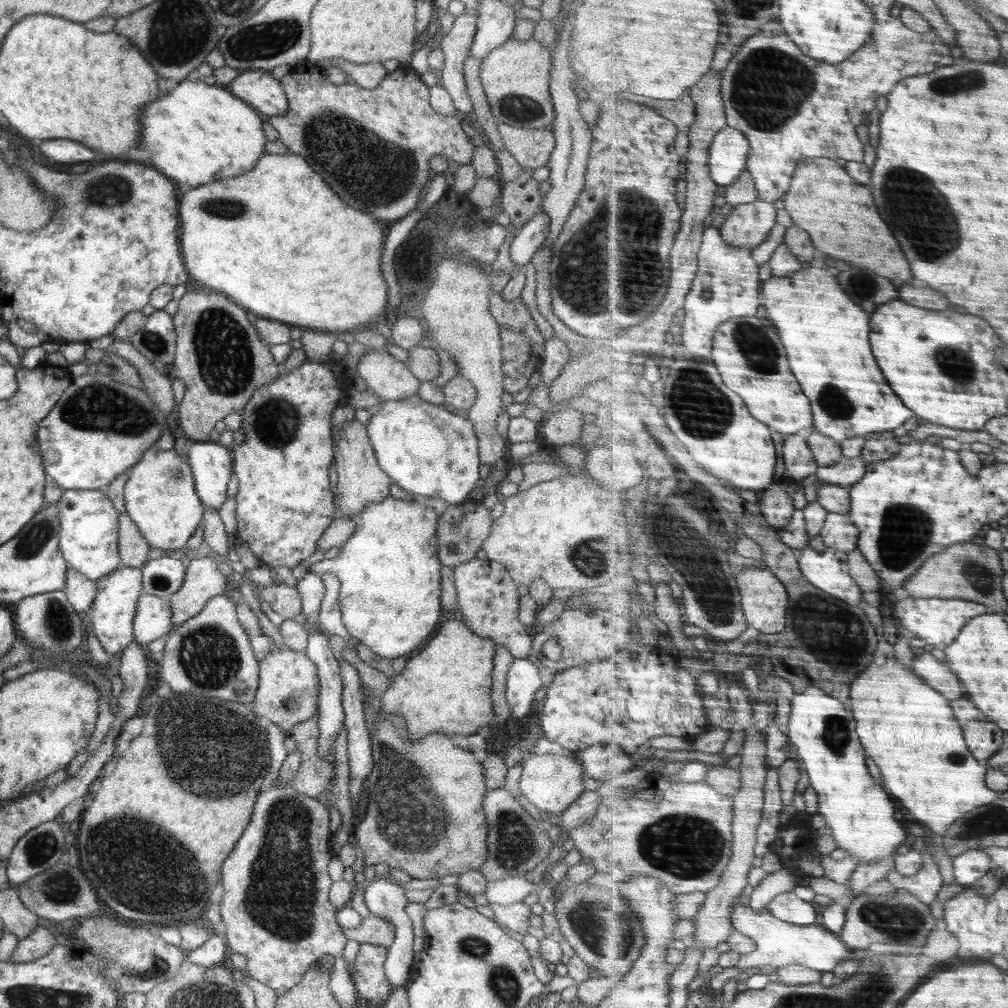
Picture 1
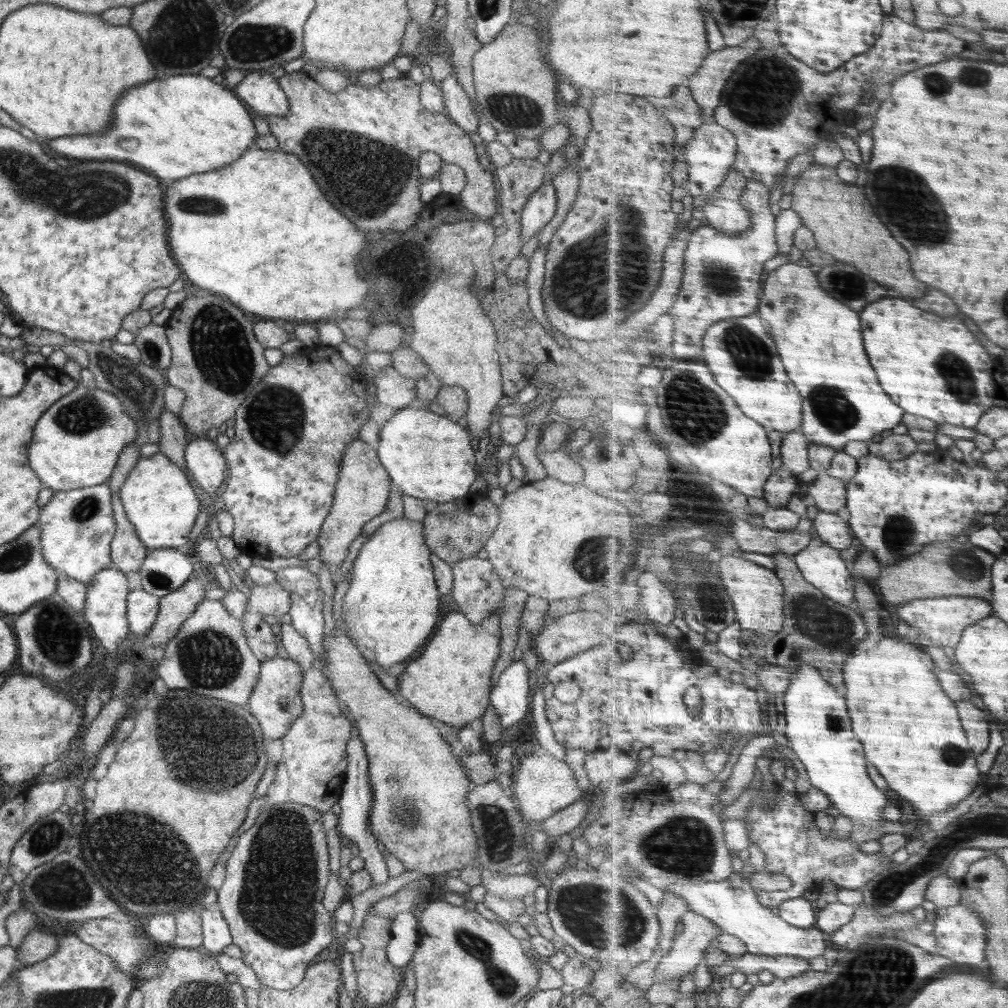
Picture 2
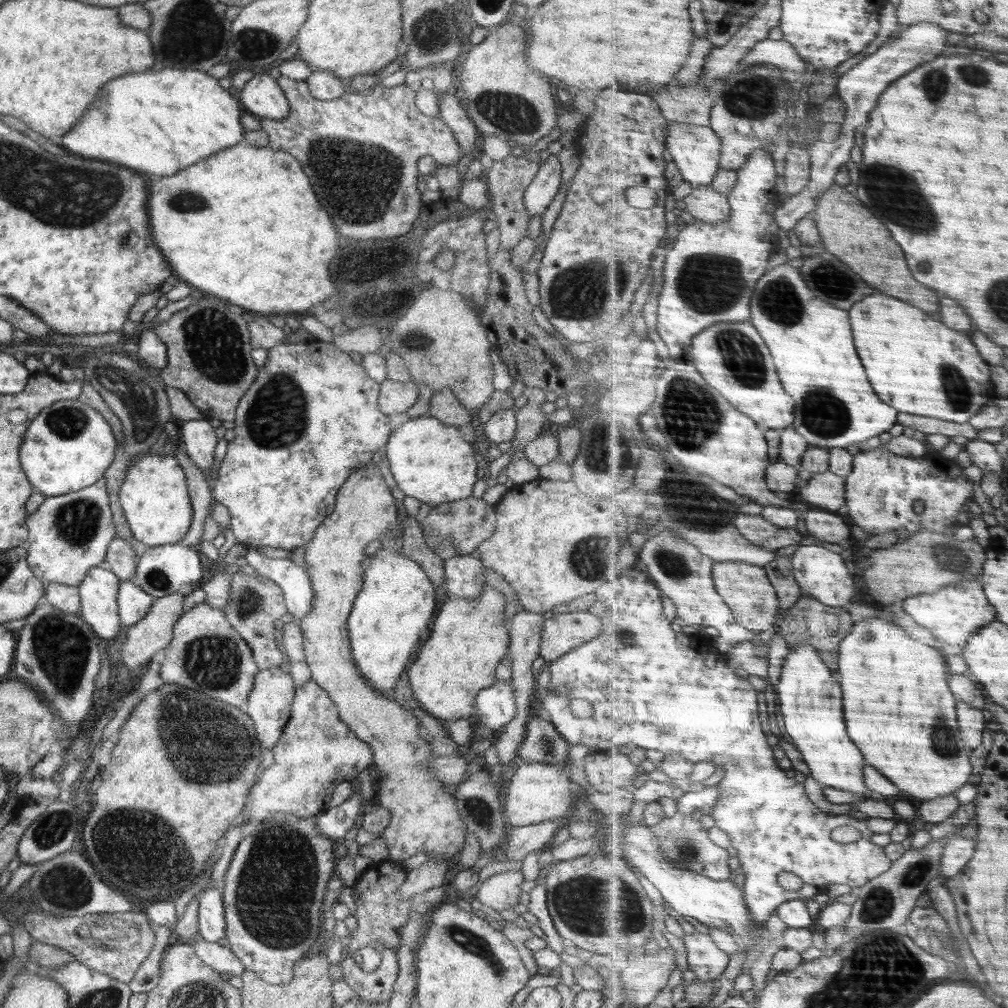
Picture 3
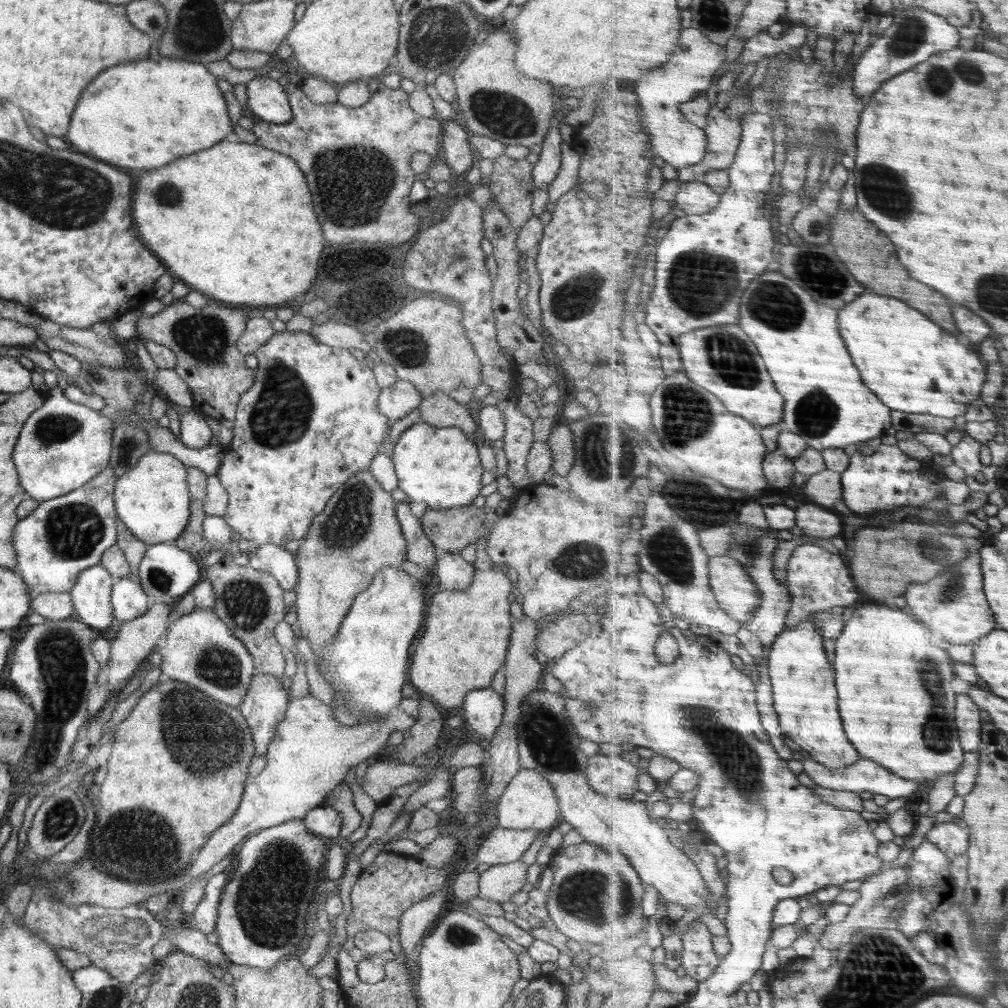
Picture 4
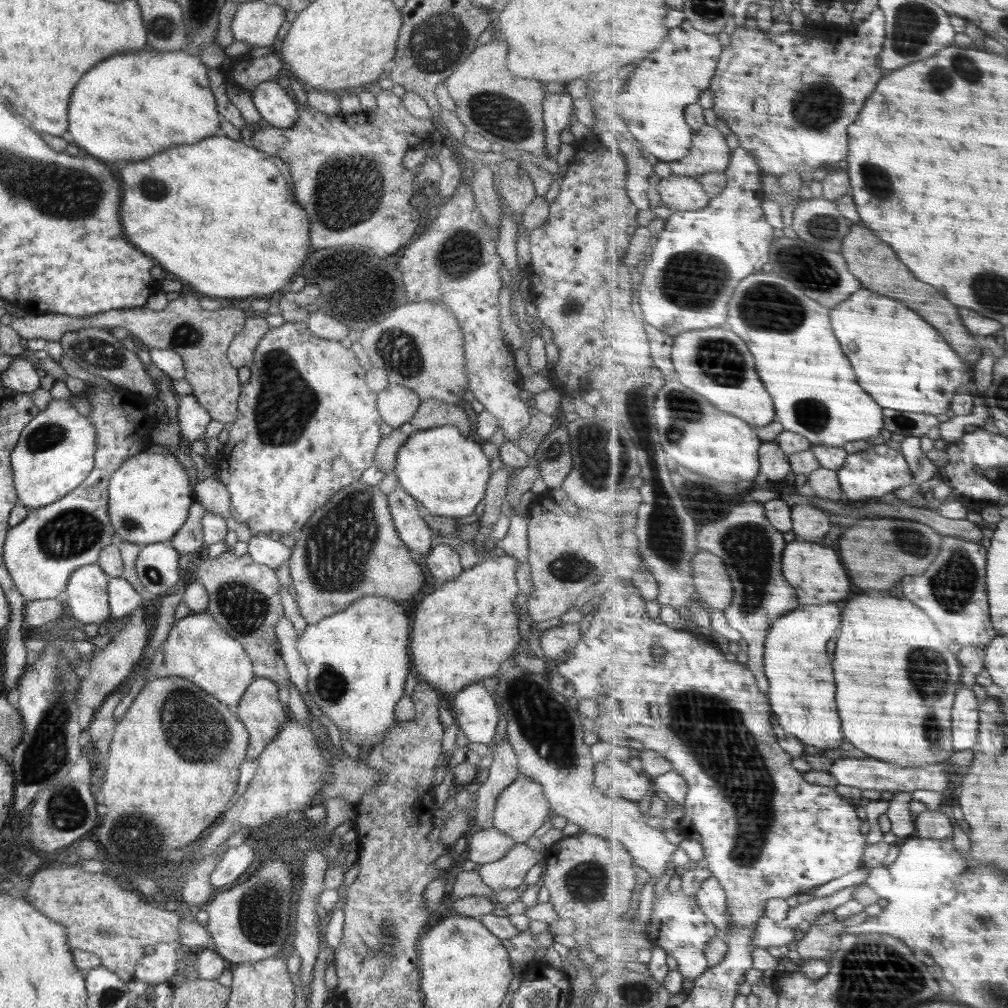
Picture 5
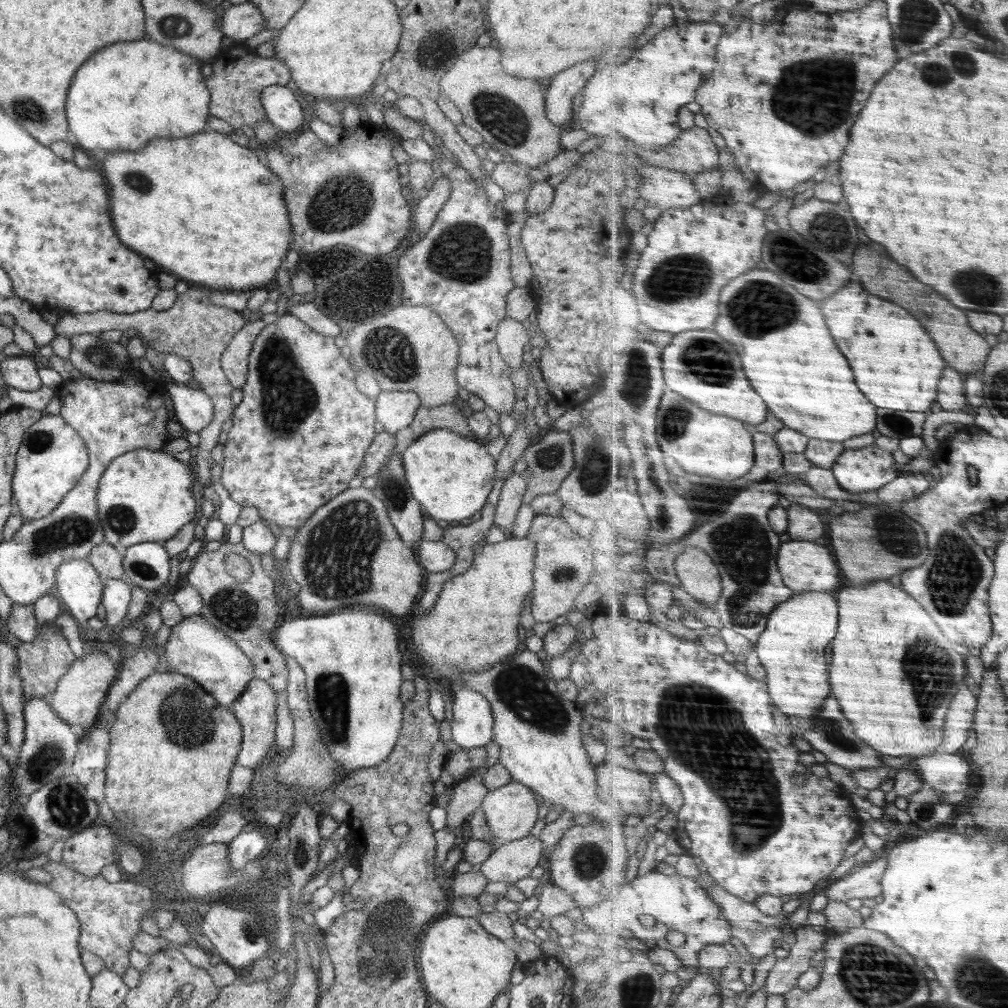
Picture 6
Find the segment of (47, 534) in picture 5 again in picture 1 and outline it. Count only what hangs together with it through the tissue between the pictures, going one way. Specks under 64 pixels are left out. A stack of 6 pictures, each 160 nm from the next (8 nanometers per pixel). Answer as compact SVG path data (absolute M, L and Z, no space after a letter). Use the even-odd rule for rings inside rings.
M63 490L56 505L60 517L58 548L69 568L75 568L88 580L97 581L123 566L118 558L119 512L106 494L100 490Z

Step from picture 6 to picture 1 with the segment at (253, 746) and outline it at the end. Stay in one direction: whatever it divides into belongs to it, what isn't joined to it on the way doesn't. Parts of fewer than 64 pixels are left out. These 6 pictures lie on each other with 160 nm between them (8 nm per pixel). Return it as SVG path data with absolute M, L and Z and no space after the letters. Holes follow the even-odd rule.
M283 646L281 649L268 650L268 654L259 661L259 685L255 692L252 710L260 717L278 725L283 731L289 732L297 724L307 721L317 713L319 678L316 665L306 656L306 653L296 652Z

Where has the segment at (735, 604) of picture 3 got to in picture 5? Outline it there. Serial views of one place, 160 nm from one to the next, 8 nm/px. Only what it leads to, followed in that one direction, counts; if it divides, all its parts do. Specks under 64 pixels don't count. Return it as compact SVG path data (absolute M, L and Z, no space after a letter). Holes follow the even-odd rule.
M700 550L692 564L702 599L714 608L728 610L735 599L735 586L725 560L710 550Z

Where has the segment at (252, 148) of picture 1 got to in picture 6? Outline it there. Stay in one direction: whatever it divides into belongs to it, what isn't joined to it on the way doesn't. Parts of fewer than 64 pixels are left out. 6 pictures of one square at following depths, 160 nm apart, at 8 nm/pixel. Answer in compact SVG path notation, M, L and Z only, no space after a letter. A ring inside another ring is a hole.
M148 38L111 43L86 60L72 78L65 115L71 139L85 152L98 150L142 150L152 138L184 138L210 131L208 126L211 94L205 84L201 66L205 61L194 55L164 46Z

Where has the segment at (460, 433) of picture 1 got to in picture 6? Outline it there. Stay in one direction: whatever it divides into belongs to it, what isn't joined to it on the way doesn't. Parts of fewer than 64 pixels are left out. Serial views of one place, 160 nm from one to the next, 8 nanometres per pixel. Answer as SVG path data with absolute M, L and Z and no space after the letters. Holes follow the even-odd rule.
M446 429L432 430L422 434L402 452L406 483L412 497L424 510L424 515L441 523L448 522L450 525L466 523L479 516L495 484L496 462L488 453L487 448L479 444L479 439L462 437Z

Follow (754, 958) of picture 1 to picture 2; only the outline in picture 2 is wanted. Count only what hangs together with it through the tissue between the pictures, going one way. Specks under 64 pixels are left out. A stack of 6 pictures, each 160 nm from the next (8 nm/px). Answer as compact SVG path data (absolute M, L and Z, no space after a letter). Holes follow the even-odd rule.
M734 873L722 882L702 882L698 884L678 883L669 886L666 893L678 894L690 904L690 910L702 914L718 926L722 933L732 934L742 938L749 946L749 952L766 956L801 956L818 958L828 952L829 935L816 926L801 928L786 922L781 916L776 916L770 908L758 900L757 890L753 887L749 876Z

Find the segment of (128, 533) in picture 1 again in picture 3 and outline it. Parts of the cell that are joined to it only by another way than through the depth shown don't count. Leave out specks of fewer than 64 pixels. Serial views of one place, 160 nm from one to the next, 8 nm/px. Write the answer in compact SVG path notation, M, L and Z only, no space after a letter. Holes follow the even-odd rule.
M118 536L108 545L105 566L118 577L120 583L135 583L137 562L130 547L126 540Z

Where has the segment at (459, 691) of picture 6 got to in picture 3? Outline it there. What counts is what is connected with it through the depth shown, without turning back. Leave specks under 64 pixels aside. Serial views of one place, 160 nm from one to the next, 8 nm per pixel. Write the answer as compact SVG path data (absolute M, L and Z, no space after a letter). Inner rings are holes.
M499 679L476 694L474 706L480 722L498 733L516 716L516 704L510 695L510 687Z

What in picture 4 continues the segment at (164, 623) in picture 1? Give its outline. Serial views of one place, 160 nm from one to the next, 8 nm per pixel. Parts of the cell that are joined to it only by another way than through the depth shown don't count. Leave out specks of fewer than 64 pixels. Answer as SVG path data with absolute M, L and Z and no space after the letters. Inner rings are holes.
M116 578L111 585L113 617L122 622L130 622L148 610L148 595L137 579Z

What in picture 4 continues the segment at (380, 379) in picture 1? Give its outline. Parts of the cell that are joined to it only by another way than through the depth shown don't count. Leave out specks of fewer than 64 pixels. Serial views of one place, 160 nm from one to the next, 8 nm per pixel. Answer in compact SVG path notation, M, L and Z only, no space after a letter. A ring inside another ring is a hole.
M397 379L388 388L381 389L378 399L380 413L392 422L405 418L420 404L419 390L408 381Z

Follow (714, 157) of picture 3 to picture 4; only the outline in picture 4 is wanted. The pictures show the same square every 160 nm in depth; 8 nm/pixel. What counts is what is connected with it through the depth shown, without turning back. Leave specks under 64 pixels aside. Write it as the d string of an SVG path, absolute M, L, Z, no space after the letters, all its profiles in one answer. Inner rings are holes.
M693 26L683 29L681 44L670 59L670 64L658 66L638 84L639 110L646 122L657 156L676 169L696 166L703 162L709 149L706 129L690 122L681 106L692 101L712 86L716 72L722 70L728 52L726 47L712 42L702 30Z

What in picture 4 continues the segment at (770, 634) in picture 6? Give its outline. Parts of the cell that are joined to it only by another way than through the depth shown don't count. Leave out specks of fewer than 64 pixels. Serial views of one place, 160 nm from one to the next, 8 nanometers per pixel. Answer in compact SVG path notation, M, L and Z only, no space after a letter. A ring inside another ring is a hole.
M812 615L806 622L779 634L770 653L770 672L775 708L786 734L802 749L809 751L814 760L834 770L842 770L856 764L862 754L846 734L838 704L840 698L836 688L836 670L832 668L828 652L825 635Z

